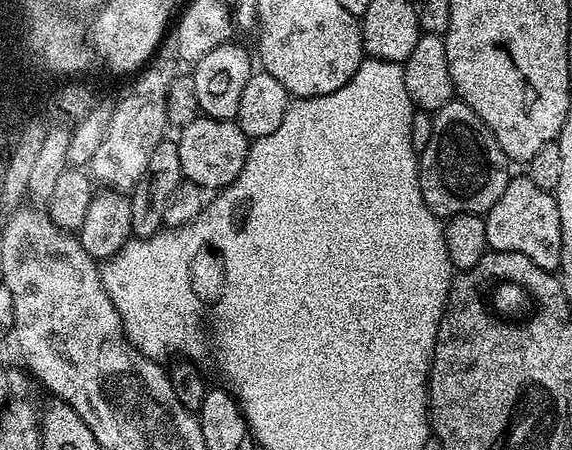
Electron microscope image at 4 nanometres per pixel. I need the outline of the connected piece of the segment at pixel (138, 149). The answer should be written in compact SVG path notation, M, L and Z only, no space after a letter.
M151 65L133 79L134 87L119 100L110 111L108 132L100 144L96 156L92 156L88 170L95 183L115 192L130 192L145 179L150 169L152 152L167 137L166 97L168 96L171 72L162 66Z

